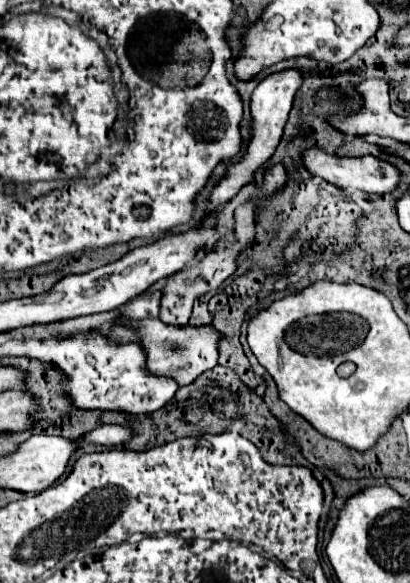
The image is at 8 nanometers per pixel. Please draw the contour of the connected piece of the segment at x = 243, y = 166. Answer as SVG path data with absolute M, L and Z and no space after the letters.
M285 69L285 71L279 71L279 73L271 73L267 75L265 79L261 79L261 83L257 85L257 89L253 91L251 95L251 115L253 115L253 131L251 131L251 143L247 147L247 153L241 157L241 161L237 165L233 165L227 175L223 177L223 181L215 187L213 195L211 195L211 207L209 207L209 213L213 209L217 209L221 203L229 201L245 183L249 183L253 179L253 173L273 155L279 139L281 139L281 133L283 133L283 127L285 127L285 121L289 117L289 111L291 111L291 103L293 103L293 97L295 93L299 91L299 87L303 85L303 71L299 69Z

